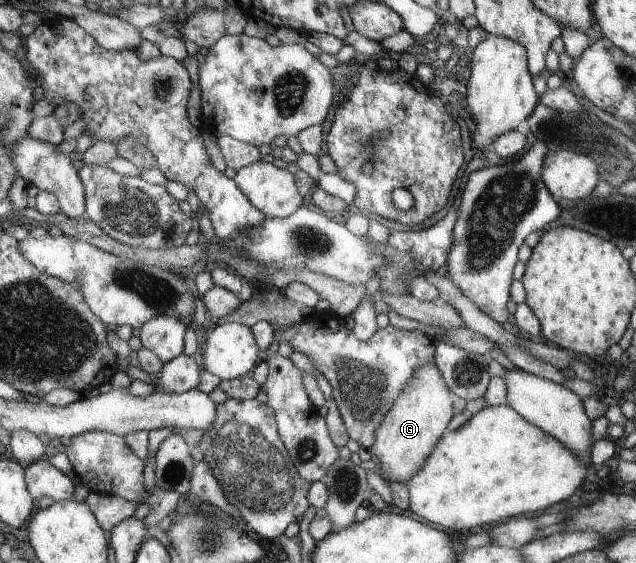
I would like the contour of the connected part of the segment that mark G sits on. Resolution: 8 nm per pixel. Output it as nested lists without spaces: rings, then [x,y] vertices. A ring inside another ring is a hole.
[[[426,363],[414,371],[414,377],[410,377],[404,391],[394,401],[393,408],[382,420],[376,443],[369,450],[371,458],[376,457],[380,461],[380,469],[390,481],[406,485],[410,477],[425,468],[426,460],[455,415],[452,407],[454,399],[456,396],[452,395],[452,390],[445,384],[436,364]]]

